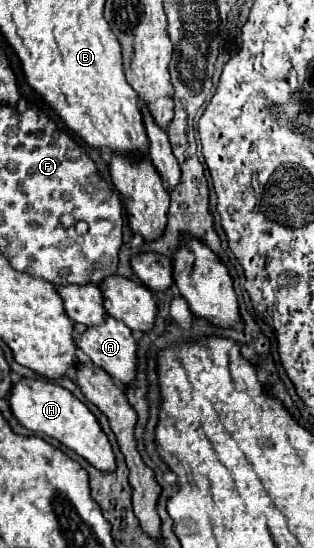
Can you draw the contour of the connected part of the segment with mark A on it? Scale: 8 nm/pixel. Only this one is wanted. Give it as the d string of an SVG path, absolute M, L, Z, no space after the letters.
M107 316L107 320L103 324L91 326L83 336L79 336L77 344L99 368L103 368L111 378L115 378L123 386L131 386L135 382L135 376L137 376L137 342L135 342L131 330L123 322Z

